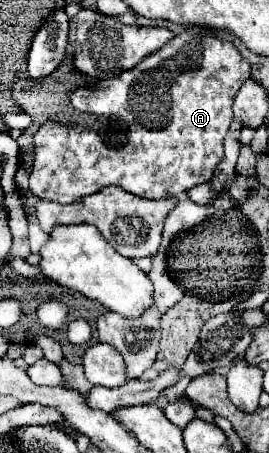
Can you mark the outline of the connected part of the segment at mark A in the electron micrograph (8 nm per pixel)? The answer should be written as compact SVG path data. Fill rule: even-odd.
M184 31L170 39L164 47L144 57L136 67L104 81L96 81L90 87L80 87L72 93L72 107L102 119L102 129L98 127L82 127L82 125L60 125L54 121L46 121L38 133L34 135L34 161L30 173L30 191L40 199L50 199L58 203L74 203L86 195L92 195L108 185L116 185L134 193L136 197L160 199L176 197L178 205L174 213L170 213L164 221L162 243L158 253L152 257L154 265L148 277L154 283L154 303L152 307L136 321L126 321L116 313L104 313L96 319L98 341L114 345L124 361L130 379L138 379L148 367L152 367L158 341L160 341L160 317L166 309L170 309L182 297L182 287L172 279L168 271L168 247L182 231L192 231L202 221L208 221L216 211L226 211L236 205L236 200L227 194L210 206L198 205L188 197L188 189L198 183L206 183L212 179L216 165L224 157L224 137L232 123L232 101L244 81L250 77L250 63L240 57L232 43L218 41L210 35L200 35L198 31Z

